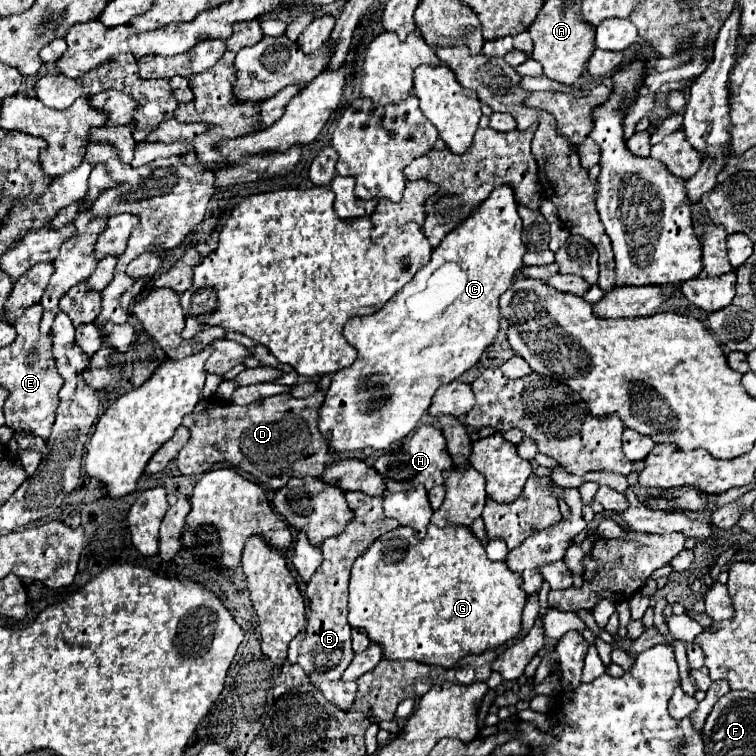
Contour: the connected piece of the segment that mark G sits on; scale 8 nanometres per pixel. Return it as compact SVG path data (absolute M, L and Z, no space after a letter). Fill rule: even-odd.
M400 526L382 538L374 540L352 566L350 576L350 626L368 632L370 640L382 644L388 660L416 660L454 668L464 656L482 654L512 640L520 632L522 608L526 592L520 576L504 562L492 562L486 556L484 544L466 526L438 528L428 526L428 534L418 540L408 526Z

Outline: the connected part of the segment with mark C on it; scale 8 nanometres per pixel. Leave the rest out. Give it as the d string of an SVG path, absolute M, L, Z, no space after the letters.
M510 184L496 186L492 194L476 206L476 210L470 212L470 216L458 224L438 248L432 250L432 260L414 276L412 282L392 296L392 300L388 300L378 312L370 316L352 316L346 322L342 334L358 350L358 356L352 366L342 368L332 376L324 406L320 408L320 430L330 434L332 450L346 452L362 450L366 446L386 450L416 428L418 420L432 404L438 386L456 380L472 368L496 338L500 320L498 298L512 286L514 274L524 264L524 254L522 220L518 216L514 190Z

